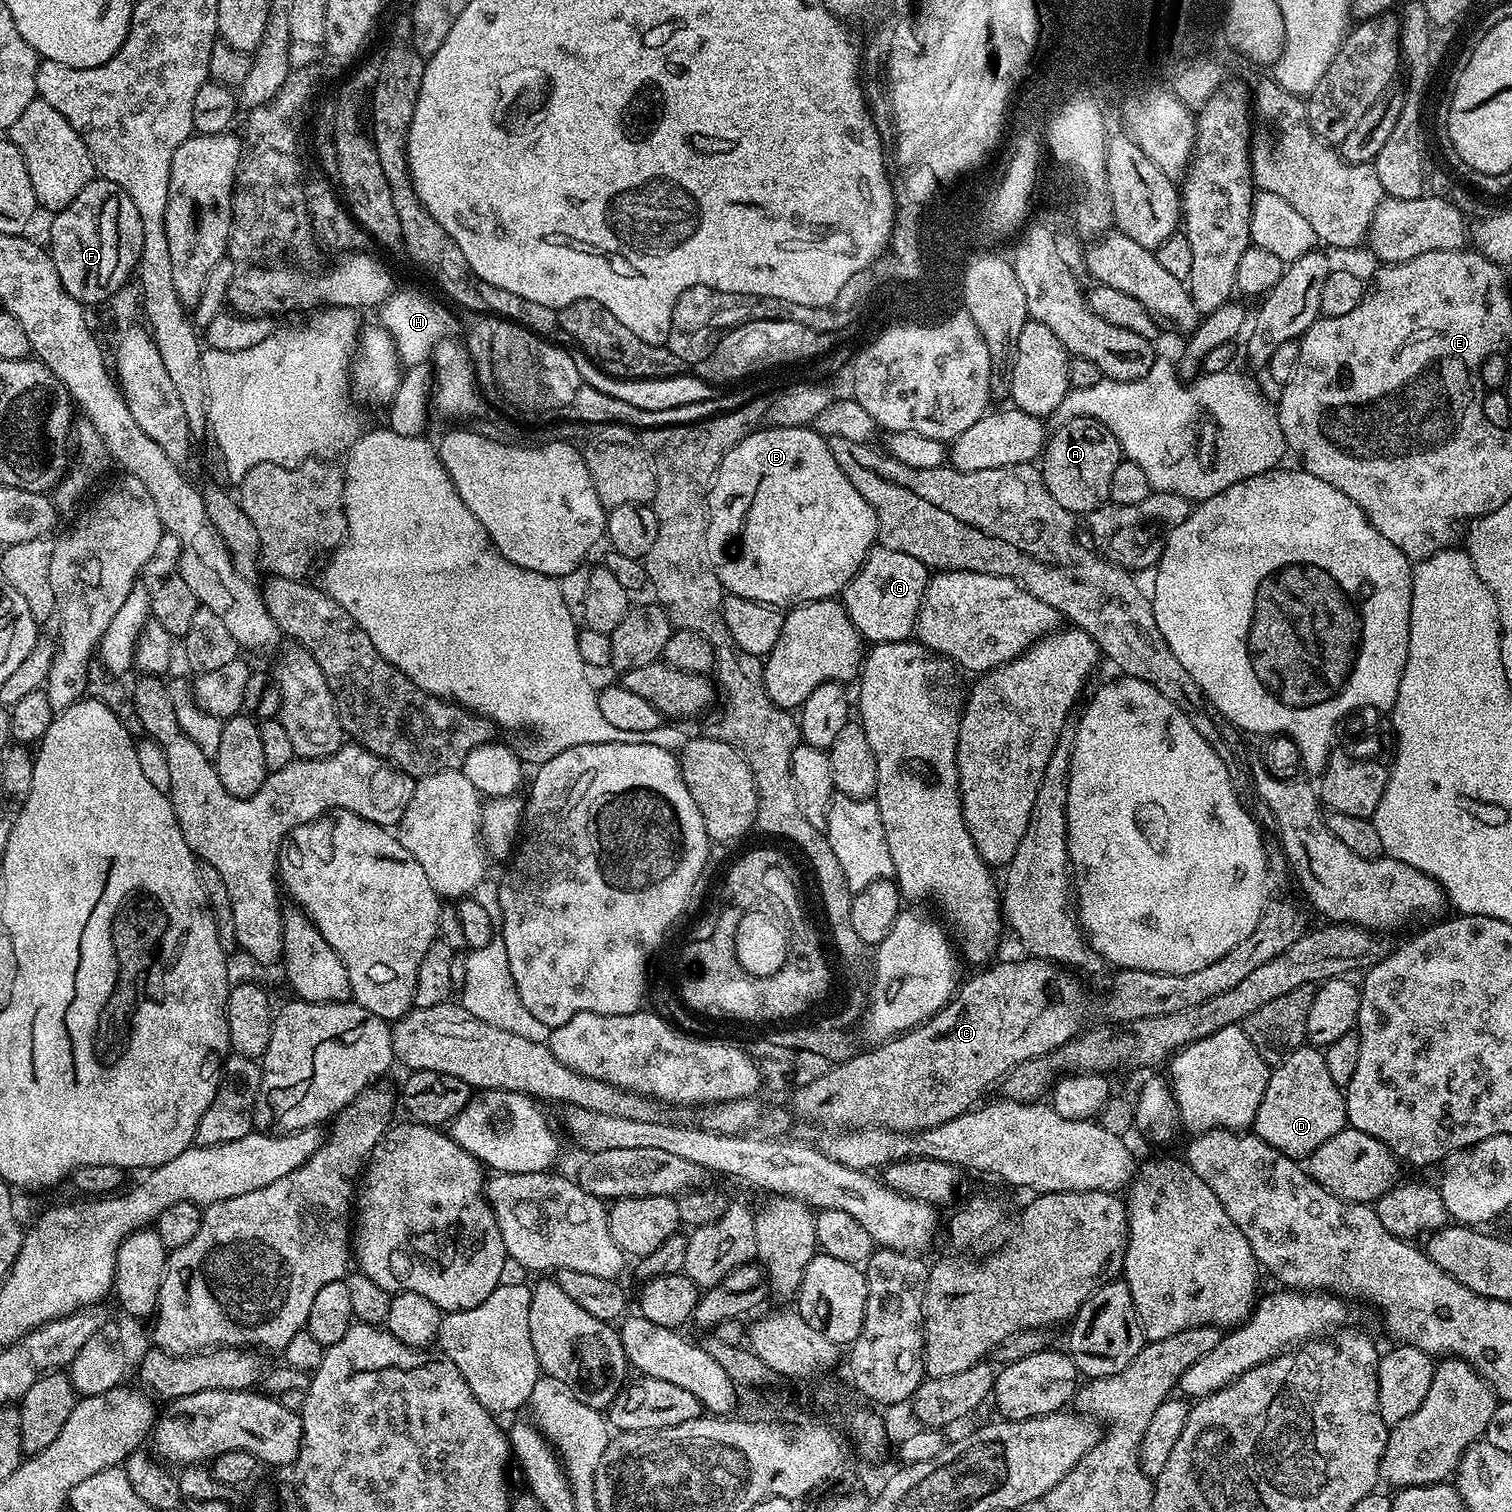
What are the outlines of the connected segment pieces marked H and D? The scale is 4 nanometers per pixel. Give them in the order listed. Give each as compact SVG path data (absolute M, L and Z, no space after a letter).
M397 289L379 305L379 325L391 334L397 357L405 367L427 363L435 345L443 339L455 337L460 330L459 321L438 301L418 290Z
M1302 1046L1269 1071L1266 1094L1262 1094L1262 1102L1258 1106L1254 1131L1267 1144L1274 1146L1274 1150L1293 1158L1307 1158L1314 1150L1318 1150L1318 1146L1322 1146L1322 1142L1341 1132L1346 1127L1347 1119L1348 1105L1345 1093L1336 1085L1334 1078L1330 1078L1323 1051L1315 1046Z

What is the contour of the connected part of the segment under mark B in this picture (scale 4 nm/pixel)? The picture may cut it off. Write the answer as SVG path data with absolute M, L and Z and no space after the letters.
M771 426L761 427L751 432L742 442L738 442L722 458L720 471L712 482L712 491L709 493L709 516L708 533L704 536L704 544L708 547L708 560L716 570L716 576L720 583L731 595L750 598L754 602L769 604L781 610L796 607L797 604L808 604L812 600L827 600L843 593L844 588L858 574L858 570L864 564L868 553L872 551L880 535L880 519L876 512L854 490L854 482L842 474L842 466L834 460L834 454L830 450L828 440L816 433L815 427L805 426L803 428L773 428Z

